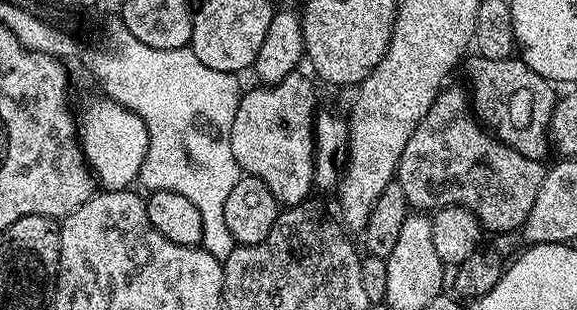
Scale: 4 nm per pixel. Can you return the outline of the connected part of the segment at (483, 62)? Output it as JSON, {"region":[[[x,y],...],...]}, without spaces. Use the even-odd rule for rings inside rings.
{"region":[[[472,57],[467,63],[470,106],[476,118],[481,124],[486,125],[487,130],[501,143],[522,153],[522,157],[547,160],[548,151],[550,152],[548,126],[556,108],[557,88],[538,73],[534,73],[534,69],[530,69],[519,57],[511,59]]]}

